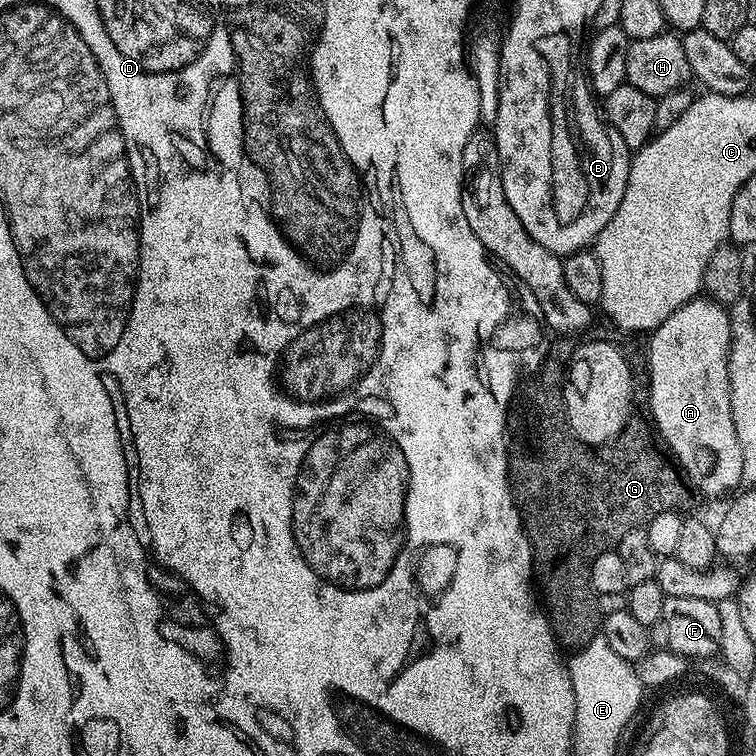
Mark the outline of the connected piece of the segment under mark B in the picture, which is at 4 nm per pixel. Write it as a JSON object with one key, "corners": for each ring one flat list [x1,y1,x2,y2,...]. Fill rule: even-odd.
{"corners":[[570,106,566,112,555,108,554,114,560,114,560,120,566,120,566,132,558,132,560,154,564,154,564,170,554,170,554,180,550,184,550,126,544,126,548,118,522,118,518,120,522,126,510,130,510,118,495,118,494,135,496,149,500,159,500,181,506,194,506,202,510,202,510,210,518,214,518,222,526,226,526,234,534,238,534,242,542,242,546,250,550,250,561,258,591,249,596,243,598,234,614,218,614,210,622,202,626,194,626,182,630,174,632,156,626,142,622,142,622,134,611,126,606,126,600,112,594,112,591,107,580,108,582,114,574,114]]}

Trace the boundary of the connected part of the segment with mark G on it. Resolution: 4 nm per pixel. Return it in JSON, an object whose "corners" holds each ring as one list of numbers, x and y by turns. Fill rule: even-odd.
{"corners":[[564,338,560,345,556,348,556,360,552,358,545,359,542,368,543,371,548,371,548,376,544,377,542,381,532,384,530,377,530,370,526,366,518,366,516,368,516,380,512,380,512,388,508,388,508,400,504,403,504,428,500,428,500,440,502,441,502,490,506,487,512,489,512,499,516,502,516,507,520,510,520,518,524,526,524,531,528,533,528,540,532,543,532,562,535,568,534,580,538,585,539,595,542,597,543,607,546,609,546,615,548,618,548,623,552,626,552,632,556,636,557,645,561,649,568,648,567,650,575,650,586,646,586,642,590,642,597,634,598,629,602,624,601,613,596,613,596,601,597,597,594,595,591,584,591,570,594,558,598,558,598,554,606,554,607,552,613,551,622,542,622,538,626,534,630,534,630,530,635,528,642,528,649,524,654,518,658,518,658,514,663,512,680,512,681,510,692,510,697,507,696,496,698,497,698,492,695,487,690,483,687,476,684,475,684,469,681,468,680,463,676,461,676,456,668,448,668,443,665,442,660,433,656,430,656,425,652,423,652,414,650,411,650,401,648,399,647,391,642,387,642,380,636,377,636,372,632,369,632,364,630,361,624,357,624,352,615,344,612,340,580,340,584,338,576,338,576,340,571,344,571,339]]}

